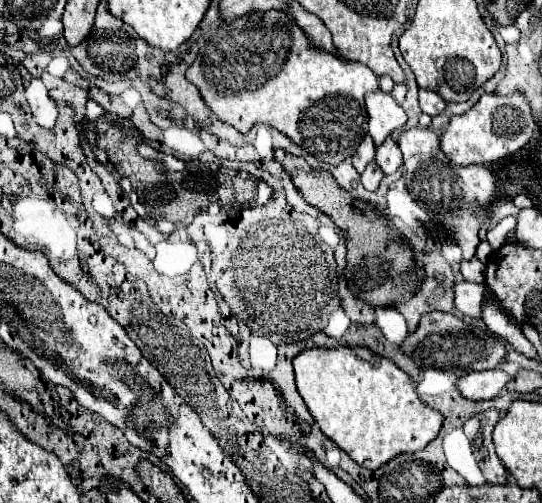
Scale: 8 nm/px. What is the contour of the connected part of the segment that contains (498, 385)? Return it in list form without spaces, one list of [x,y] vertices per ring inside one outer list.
[[[502,369],[478,371],[478,373],[468,373],[460,377],[456,383],[456,389],[468,401],[484,401],[484,399],[494,399],[508,381],[510,381],[510,375],[504,373]]]

